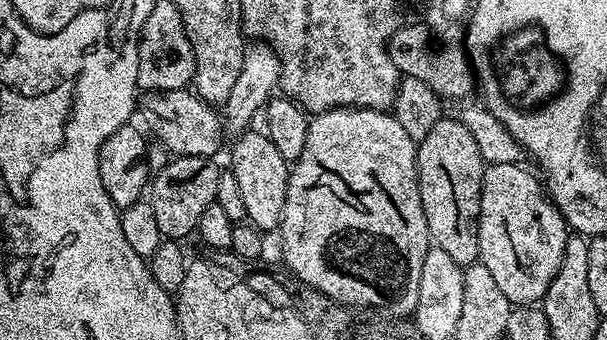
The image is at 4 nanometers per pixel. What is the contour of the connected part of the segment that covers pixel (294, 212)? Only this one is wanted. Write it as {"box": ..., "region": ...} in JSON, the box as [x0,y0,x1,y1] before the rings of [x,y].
{"box":[276,108,432,318],"region":[[[333,108],[327,112],[317,113],[310,120],[308,126],[308,138],[304,138],[304,150],[300,150],[297,160],[293,161],[290,169],[290,177],[288,178],[288,190],[284,198],[284,210],[282,211],[282,220],[278,223],[276,229],[277,235],[282,235],[282,260],[290,267],[290,272],[302,284],[307,284],[310,288],[318,291],[319,297],[333,300],[335,304],[343,306],[378,306],[374,304],[394,304],[392,309],[393,315],[398,318],[406,318],[416,310],[416,294],[420,294],[420,266],[424,266],[424,254],[428,254],[428,250],[432,247],[430,231],[428,230],[428,222],[424,218],[424,206],[420,202],[420,186],[418,185],[418,167],[416,166],[416,158],[418,150],[416,141],[408,136],[407,131],[400,126],[400,122],[390,112],[377,112],[376,110],[368,110],[367,108]]]}

